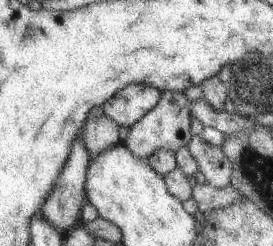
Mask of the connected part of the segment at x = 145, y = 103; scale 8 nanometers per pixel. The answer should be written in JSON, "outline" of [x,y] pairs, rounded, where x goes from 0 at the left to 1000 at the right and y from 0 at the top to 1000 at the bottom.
{"outline":[[[473,341],[374,423],[374,463],[429,512],[487,512],[553,439],[575,431],[593,378],[538,341]]]}

